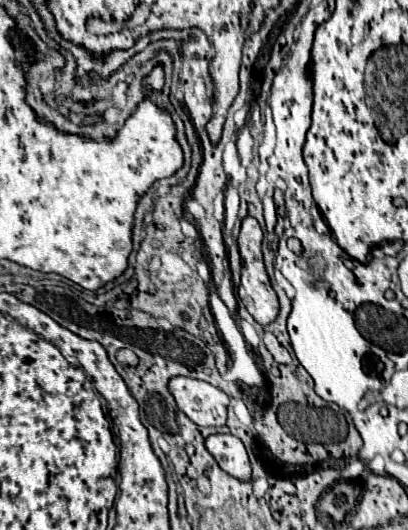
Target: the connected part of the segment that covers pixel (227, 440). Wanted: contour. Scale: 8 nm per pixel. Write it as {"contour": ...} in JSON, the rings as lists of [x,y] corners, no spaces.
{"contour":[[[211,434],[205,440],[207,452],[217,460],[217,464],[231,476],[239,480],[251,478],[251,466],[243,442],[233,434]]]}

